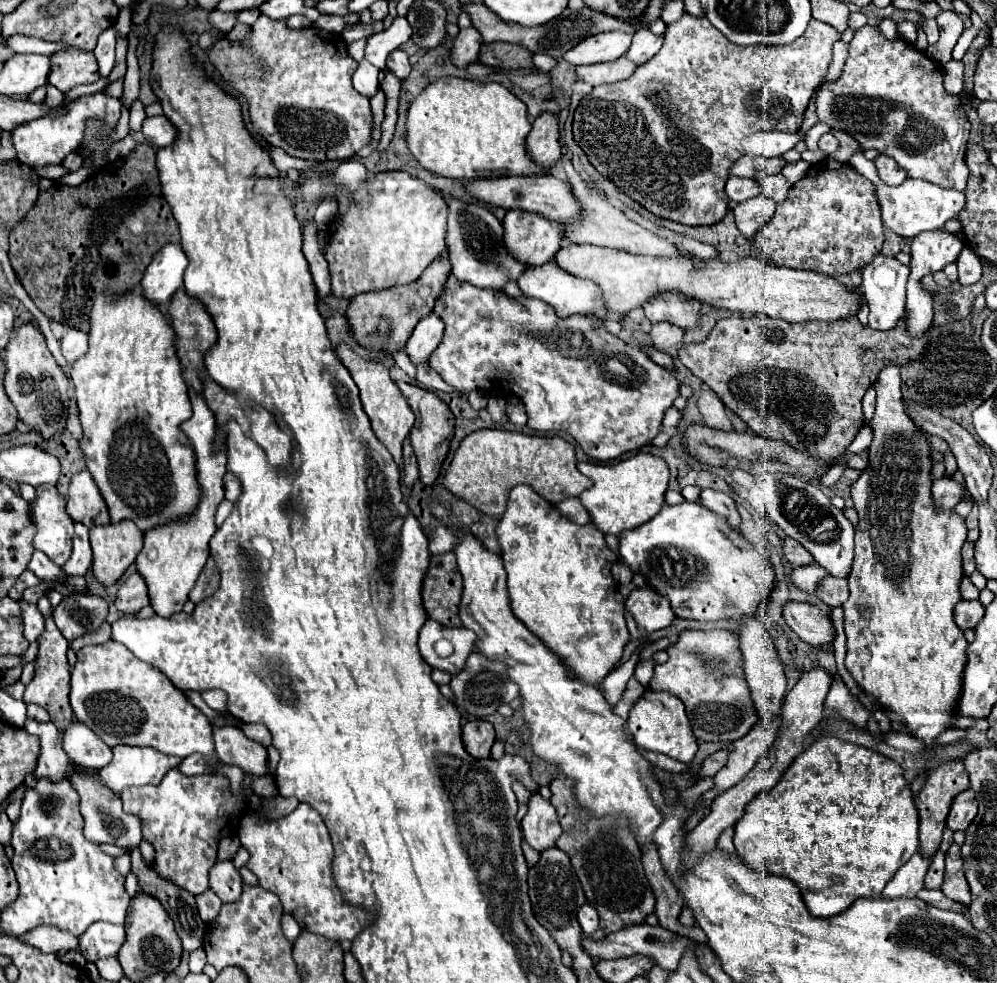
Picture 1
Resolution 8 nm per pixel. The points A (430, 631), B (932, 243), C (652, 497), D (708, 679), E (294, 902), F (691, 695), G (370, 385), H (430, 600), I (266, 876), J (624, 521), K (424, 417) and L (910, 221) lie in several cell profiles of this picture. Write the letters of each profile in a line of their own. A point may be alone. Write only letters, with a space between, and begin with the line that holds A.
A
B
C J
D F
E I
G
H
K
L

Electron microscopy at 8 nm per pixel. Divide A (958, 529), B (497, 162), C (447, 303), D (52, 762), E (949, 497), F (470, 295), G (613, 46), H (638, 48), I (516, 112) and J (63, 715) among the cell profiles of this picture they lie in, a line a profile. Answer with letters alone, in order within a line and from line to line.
A
B I
C F
D
E
G
H
J

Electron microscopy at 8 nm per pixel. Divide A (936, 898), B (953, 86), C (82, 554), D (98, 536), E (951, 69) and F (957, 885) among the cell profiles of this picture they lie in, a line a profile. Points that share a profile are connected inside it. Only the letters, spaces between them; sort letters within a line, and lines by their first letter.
A
B E
C
D
F

